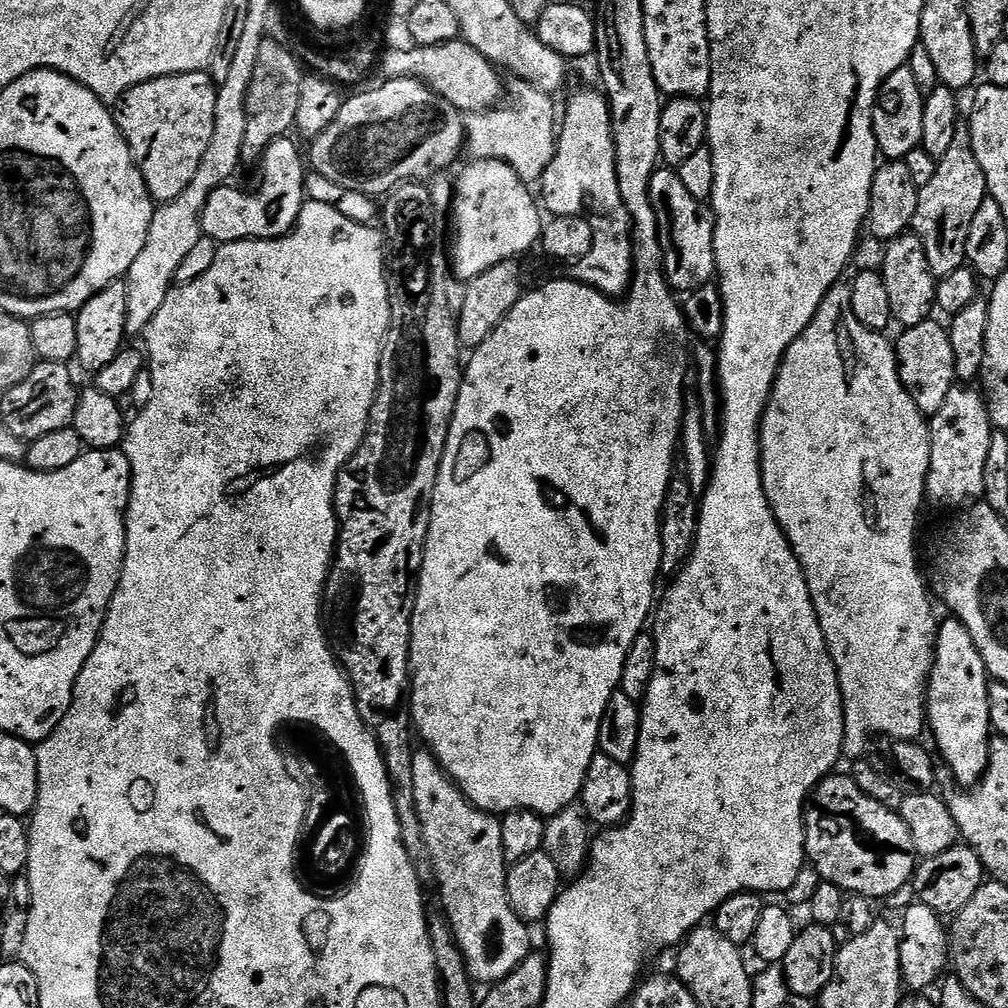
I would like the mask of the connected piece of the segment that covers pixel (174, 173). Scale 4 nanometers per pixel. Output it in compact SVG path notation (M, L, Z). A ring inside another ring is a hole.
M207 71L159 76L134 86L115 105L116 125L130 146L153 201L169 204L171 200L178 198L178 194L182 194L182 190L186 190L186 186L190 186L190 178L194 178L198 166L202 163L202 156L206 154L206 146L210 146L210 137L214 135L214 102L217 87Z

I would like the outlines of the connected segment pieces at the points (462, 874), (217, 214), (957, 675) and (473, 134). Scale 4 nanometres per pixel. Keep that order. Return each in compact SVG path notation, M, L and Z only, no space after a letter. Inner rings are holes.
M427 750L414 754L414 802L418 802L418 818L422 818L422 834L426 838L428 853L432 859L435 883L440 883L442 911L452 926L464 960L468 963L468 973L473 981L492 986L504 980L533 951L529 925L520 919L510 906L506 894L509 865L502 850L502 826L493 813L483 812L464 797L459 786L440 767L436 756Z
M281 138L264 152L263 164L264 178L256 192L243 192L240 188L225 186L210 194L200 219L205 236L221 245L239 240L277 240L292 231L302 207L300 171L306 168L305 157L304 160L300 157L300 148L292 138Z
M947 618L947 619L948 620L941 619L939 621L938 627L937 627L937 630L936 630L936 650L935 650L935 653L934 653L934 659L932 661L932 673L930 673L928 675L928 695L926 697L926 728L927 728L927 731L930 733L930 736L931 736L931 732L932 732L933 738L936 739L936 748L937 749L935 748L935 751L938 753L938 756L939 756L938 751L940 751L940 756L941 757L939 756L939 759L942 761L942 764L943 764L942 759L944 759L944 764L945 764L946 767L949 768L950 771L952 771L953 778L956 779L957 782L958 782L957 785L971 786L971 785L976 784L977 782L979 782L982 779L982 777L984 777L984 771L987 770L987 768L988 768L988 759L990 758L990 750L992 749L992 741L994 739L994 733L992 731L992 723L990 722L990 694L988 693L988 686L989 686L989 683L990 683L990 677L988 675L988 671L986 670L986 666L982 662L982 654L978 650L978 646L974 646L974 638L970 638L970 630L966 630L966 626L960 620L957 620L955 618Z
M532 90L529 96L518 97L509 108L497 106L473 115L466 124L467 151L472 151L471 155L477 160L504 160L525 182L539 181L556 157L557 137L554 135L554 124L552 128L552 100L551 95Z

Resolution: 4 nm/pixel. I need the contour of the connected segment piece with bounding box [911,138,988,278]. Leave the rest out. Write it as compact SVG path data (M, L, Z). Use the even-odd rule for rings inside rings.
M957 138L954 146L946 150L934 170L934 178L929 184L920 188L918 194L918 210L914 210L914 222L911 231L923 241L926 246L926 256L930 258L930 268L937 278L954 274L954 270L965 267L966 240L970 238L970 226L974 222L974 214L978 214L978 206L988 196L988 183L982 166L978 166L978 158L974 154L971 143L967 139Z

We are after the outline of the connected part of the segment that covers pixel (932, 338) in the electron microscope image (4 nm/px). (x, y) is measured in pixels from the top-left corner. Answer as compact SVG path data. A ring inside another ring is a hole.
M936 318L923 320L918 326L903 329L899 333L900 341L895 341L896 358L900 367L902 386L924 415L931 418L946 403L950 390L955 388L956 363L954 362L954 346L950 346L947 327L939 324Z

